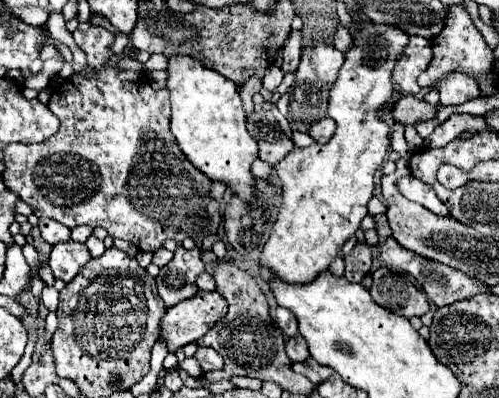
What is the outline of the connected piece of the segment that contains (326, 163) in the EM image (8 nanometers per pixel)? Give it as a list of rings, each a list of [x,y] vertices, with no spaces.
[[[360,21],[356,31],[352,33],[352,47],[344,53],[344,65],[338,73],[338,79],[330,87],[328,111],[326,115],[336,121],[336,131],[326,145],[310,145],[304,149],[294,147],[280,163],[276,163],[276,177],[282,187],[282,203],[278,209],[276,223],[272,227],[272,235],[264,245],[260,255],[260,265],[268,265],[280,279],[286,283],[310,283],[320,271],[328,269],[344,241],[360,229],[362,217],[368,213],[366,203],[372,197],[374,171],[384,163],[390,151],[390,125],[382,119],[382,109],[392,99],[392,71],[396,59],[404,53],[408,45],[408,33],[400,27]]]

